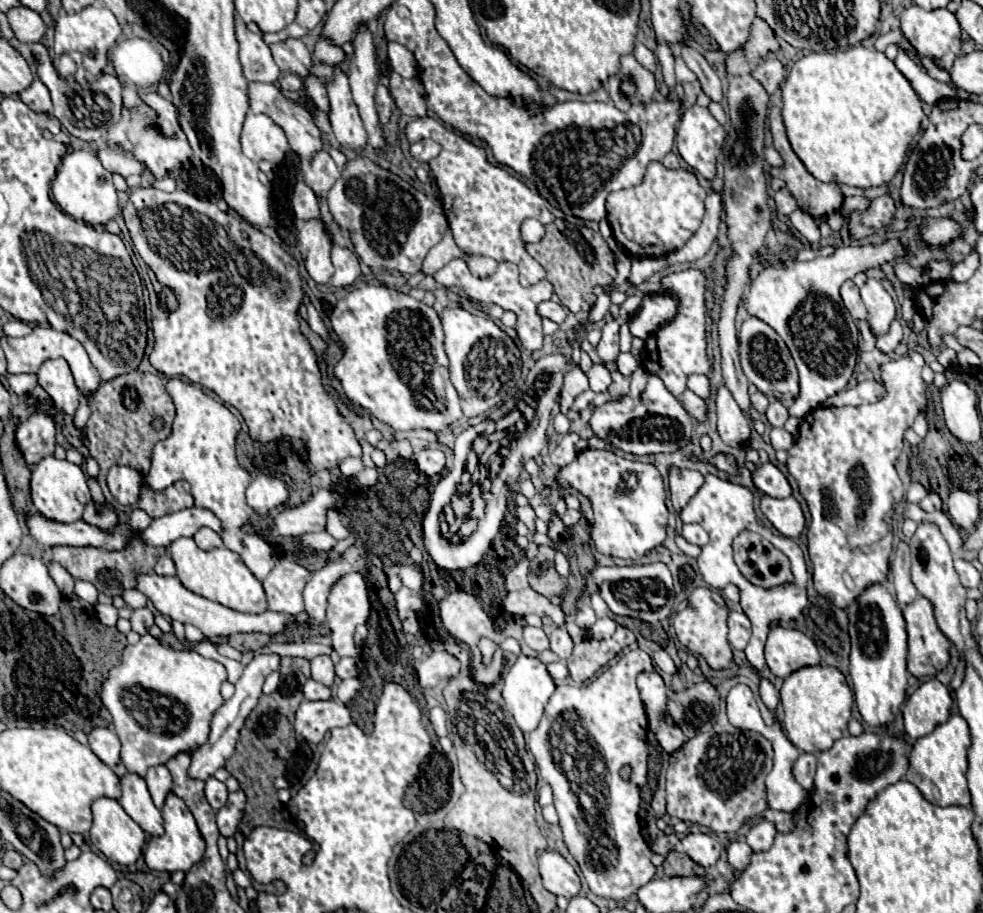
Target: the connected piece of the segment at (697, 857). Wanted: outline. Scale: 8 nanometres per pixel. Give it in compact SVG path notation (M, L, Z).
M688 834L682 842L680 842L680 848L682 852L686 852L696 864L708 868L708 866L714 866L720 858L720 852L722 852L722 846L720 842L710 836L710 834Z

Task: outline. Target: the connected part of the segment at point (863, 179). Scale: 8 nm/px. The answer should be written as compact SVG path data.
M854 46L800 58L782 84L782 118L792 150L814 178L870 188L894 178L924 112L912 84L886 54Z

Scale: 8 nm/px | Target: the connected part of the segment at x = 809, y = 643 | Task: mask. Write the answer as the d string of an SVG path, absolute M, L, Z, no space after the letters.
M774 626L772 634L768 634L764 654L770 672L780 678L788 678L800 668L818 666L822 662L812 638L808 638L800 630L782 626Z

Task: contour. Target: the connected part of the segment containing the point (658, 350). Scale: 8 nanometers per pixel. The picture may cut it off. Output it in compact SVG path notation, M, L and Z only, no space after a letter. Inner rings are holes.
M682 270L682 272L662 278L662 286L678 298L678 312L672 322L664 324L658 332L654 332L646 340L646 352L642 356L642 362L650 374L656 374L662 378L662 382L668 386L668 390L686 406L688 414L692 414L696 420L704 420L704 416L706 416L704 400L696 398L696 394L686 388L688 374L704 374L704 372L710 372L710 368L712 368L712 364L708 362L708 356L706 356L704 276L698 270Z

